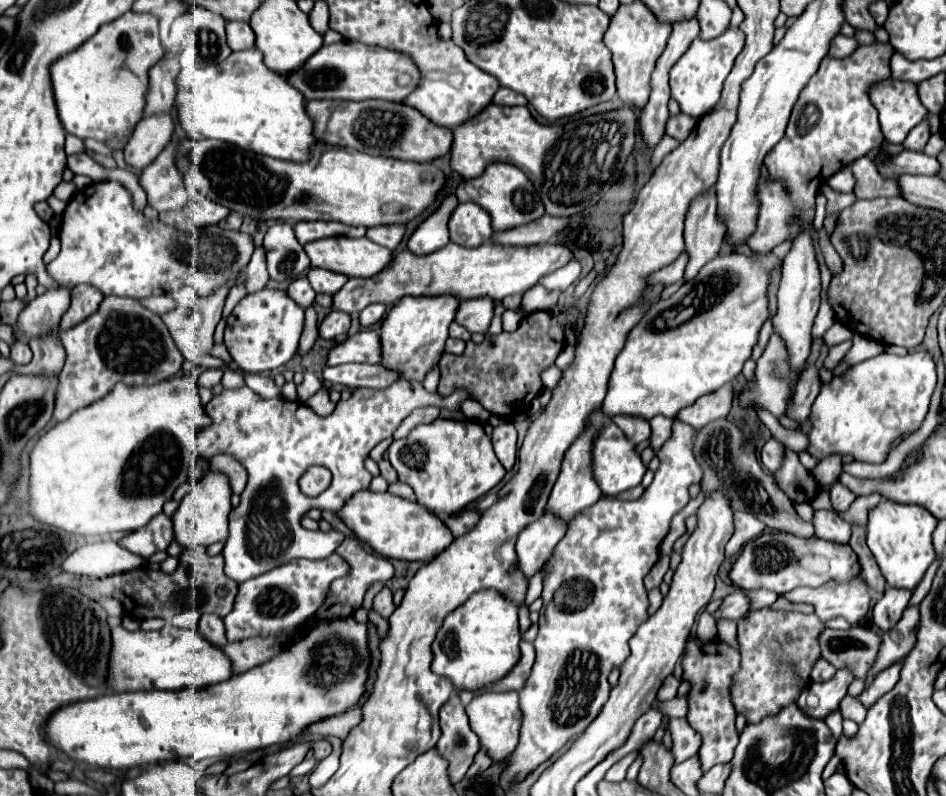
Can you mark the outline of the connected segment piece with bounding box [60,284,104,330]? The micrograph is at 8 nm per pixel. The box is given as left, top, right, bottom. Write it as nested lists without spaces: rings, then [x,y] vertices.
[[[78,284],[72,288],[72,304],[66,310],[66,314],[62,316],[60,328],[66,330],[78,322],[82,322],[84,318],[88,318],[90,314],[94,314],[102,302],[104,294],[98,292],[98,288],[92,288],[88,284]]]

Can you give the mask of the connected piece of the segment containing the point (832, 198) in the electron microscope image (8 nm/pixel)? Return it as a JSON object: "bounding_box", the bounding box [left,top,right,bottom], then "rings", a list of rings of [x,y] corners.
{"bounding_box":[822,188,856,214],"rings":[[[822,188],[826,198],[828,198],[828,204],[826,204],[826,212],[836,212],[840,214],[844,208],[852,206],[856,202],[856,196],[854,194],[838,194],[838,192],[832,192],[830,188]]]}

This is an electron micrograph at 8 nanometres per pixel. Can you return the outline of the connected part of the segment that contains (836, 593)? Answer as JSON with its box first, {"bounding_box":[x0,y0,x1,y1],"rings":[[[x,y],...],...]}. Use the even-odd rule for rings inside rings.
{"bounding_box":[780,580,870,624],"rings":[[[854,580],[850,584],[824,584],[818,588],[796,588],[792,592],[780,594],[794,604],[812,604],[818,620],[828,622],[836,616],[846,618],[850,624],[860,622],[870,608],[870,594],[864,580]]]}

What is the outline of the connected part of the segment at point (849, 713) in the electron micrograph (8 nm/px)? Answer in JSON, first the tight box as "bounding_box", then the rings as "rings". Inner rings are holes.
{"bounding_box":[840,694,866,724],"rings":[[[850,694],[842,698],[840,712],[844,718],[852,718],[856,724],[860,724],[866,718],[866,708],[862,708],[862,704],[858,704],[858,698],[852,698]]]}

